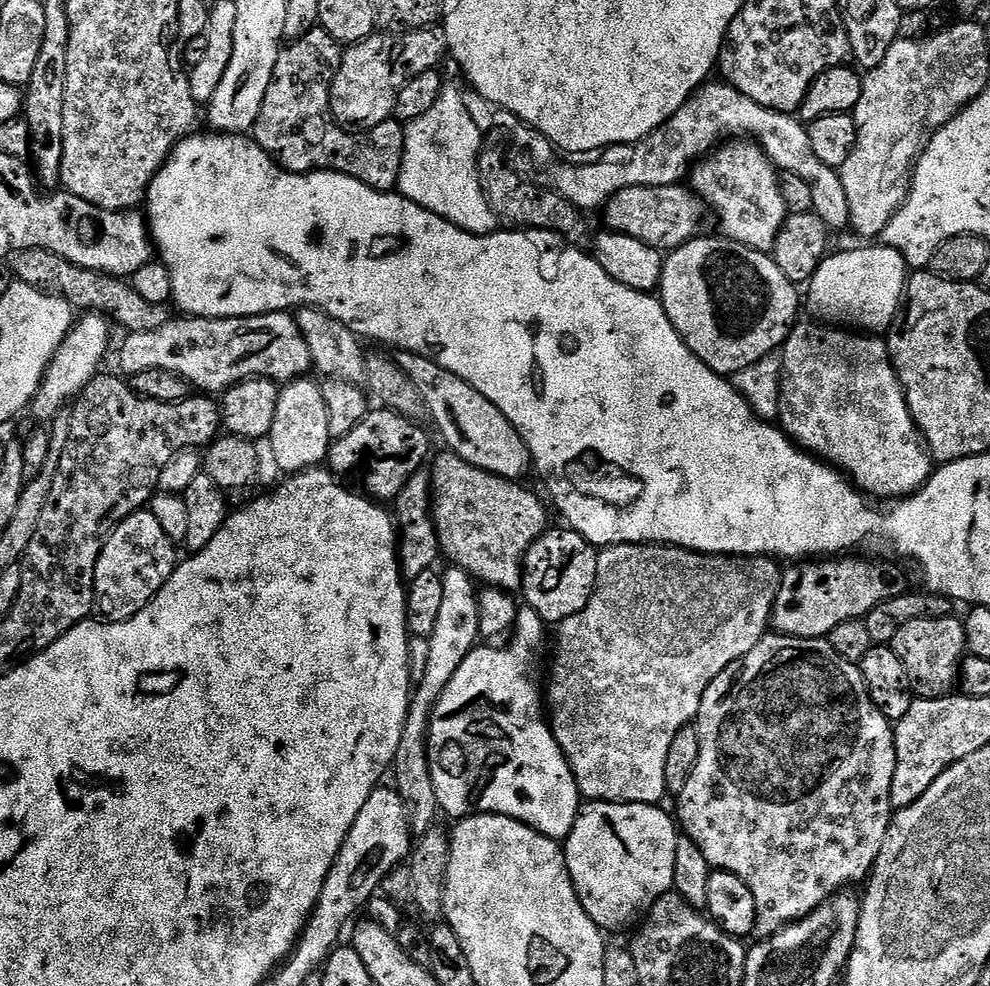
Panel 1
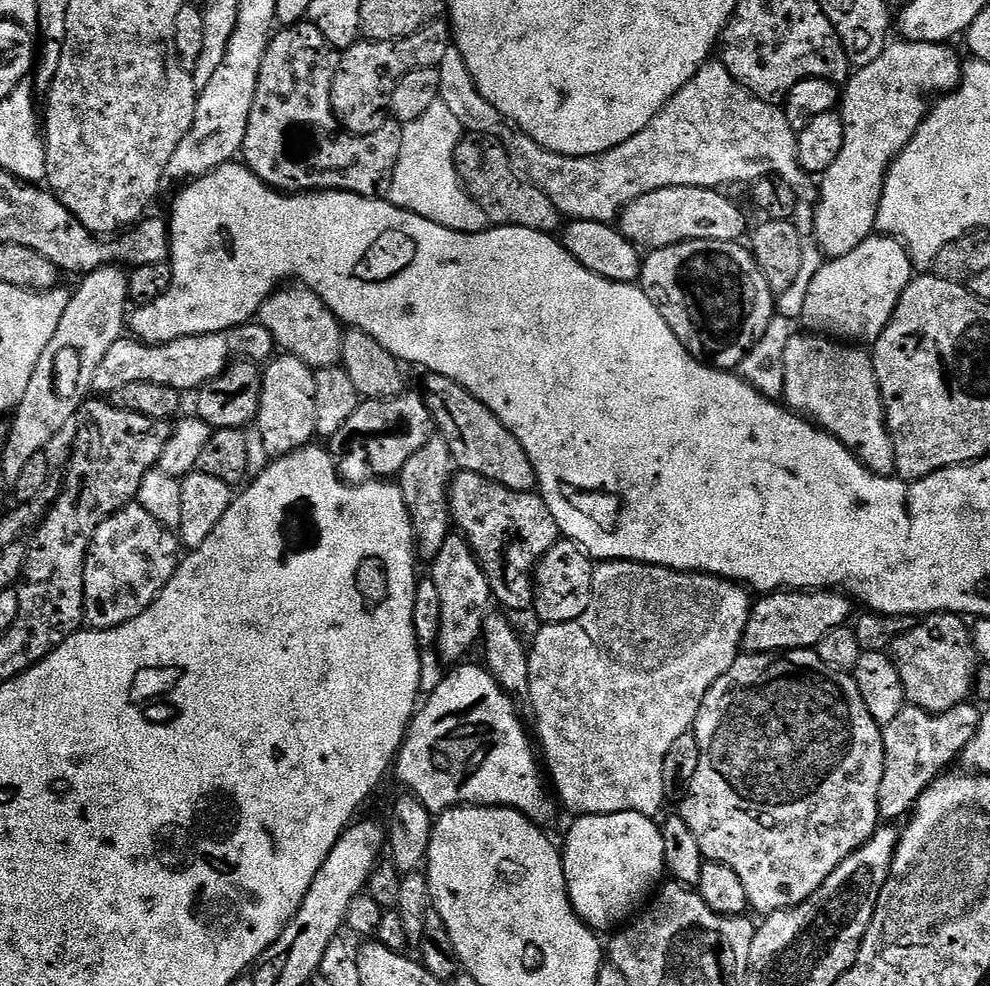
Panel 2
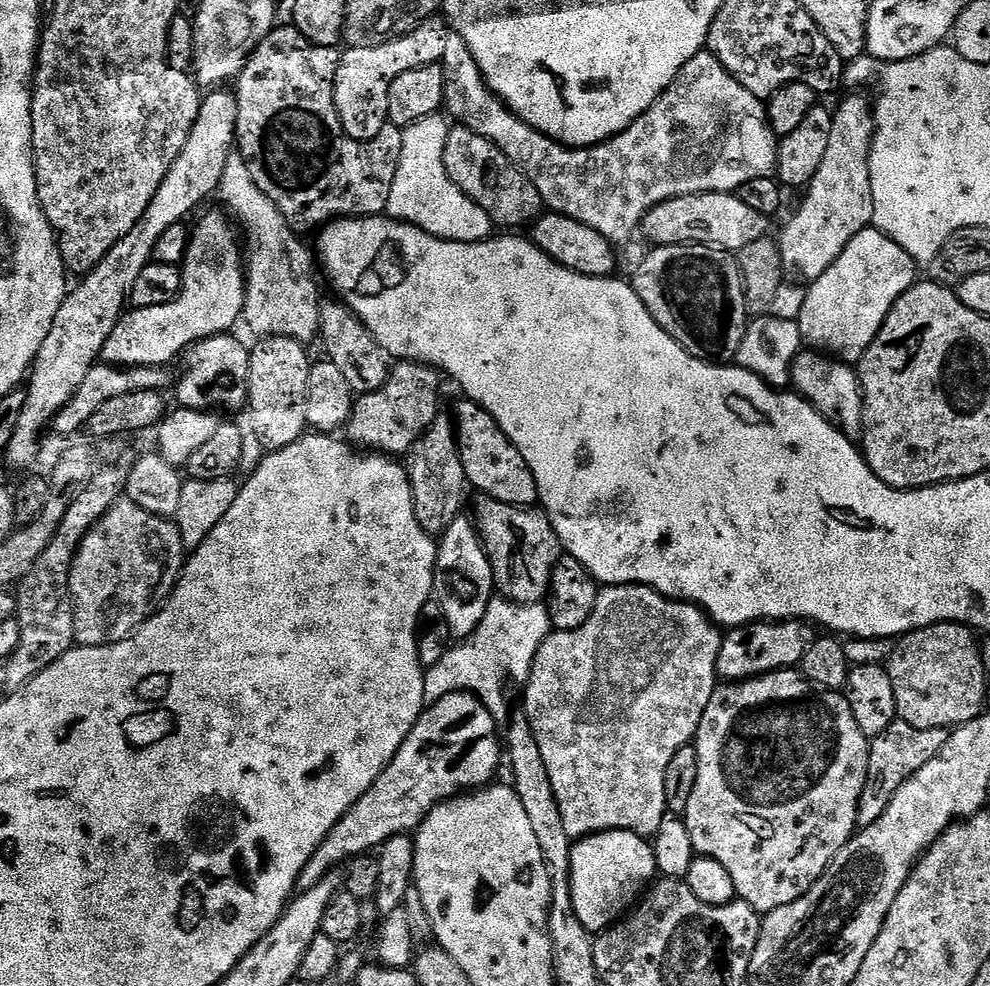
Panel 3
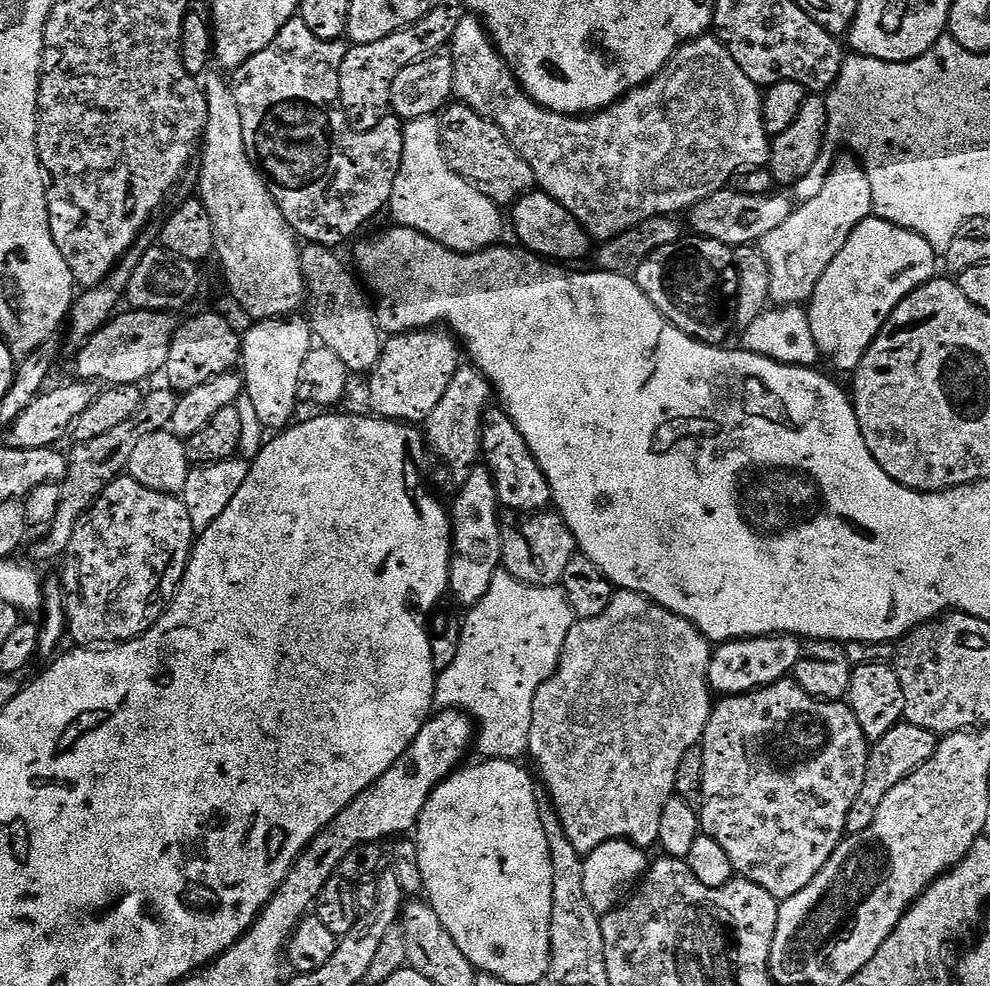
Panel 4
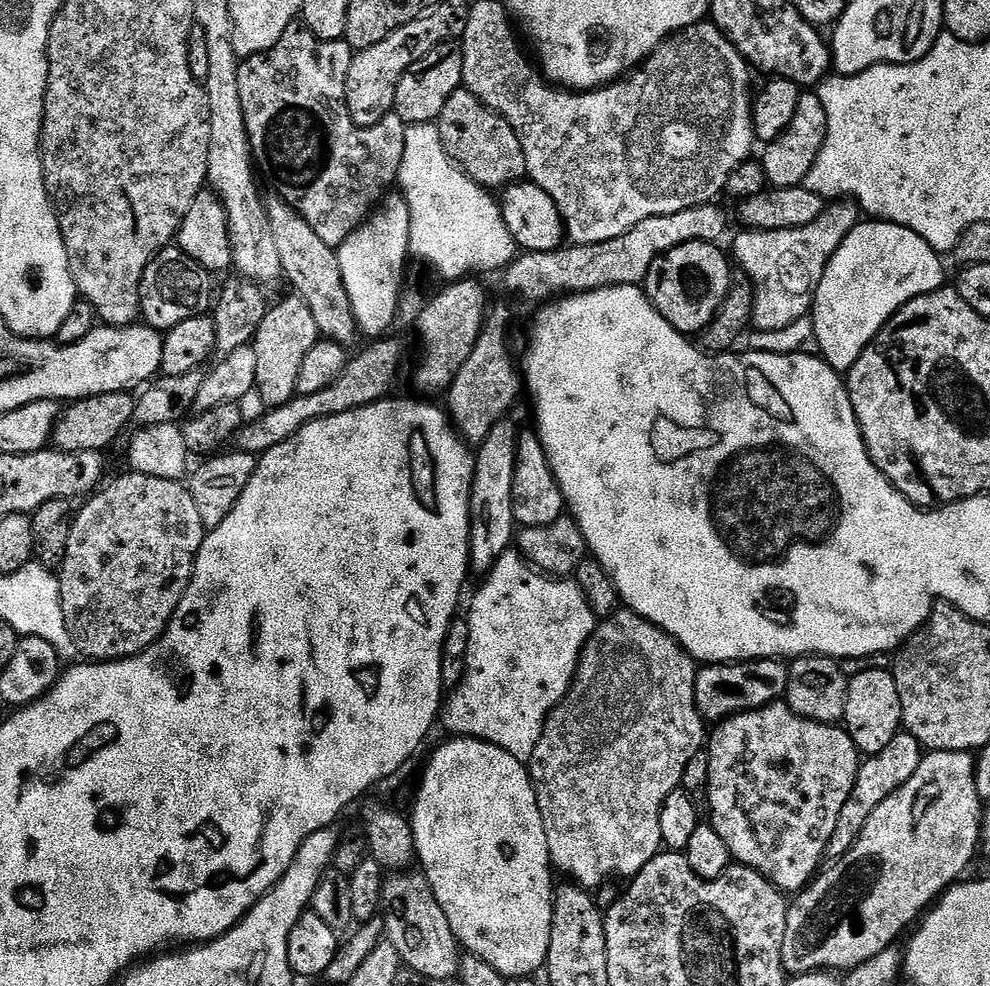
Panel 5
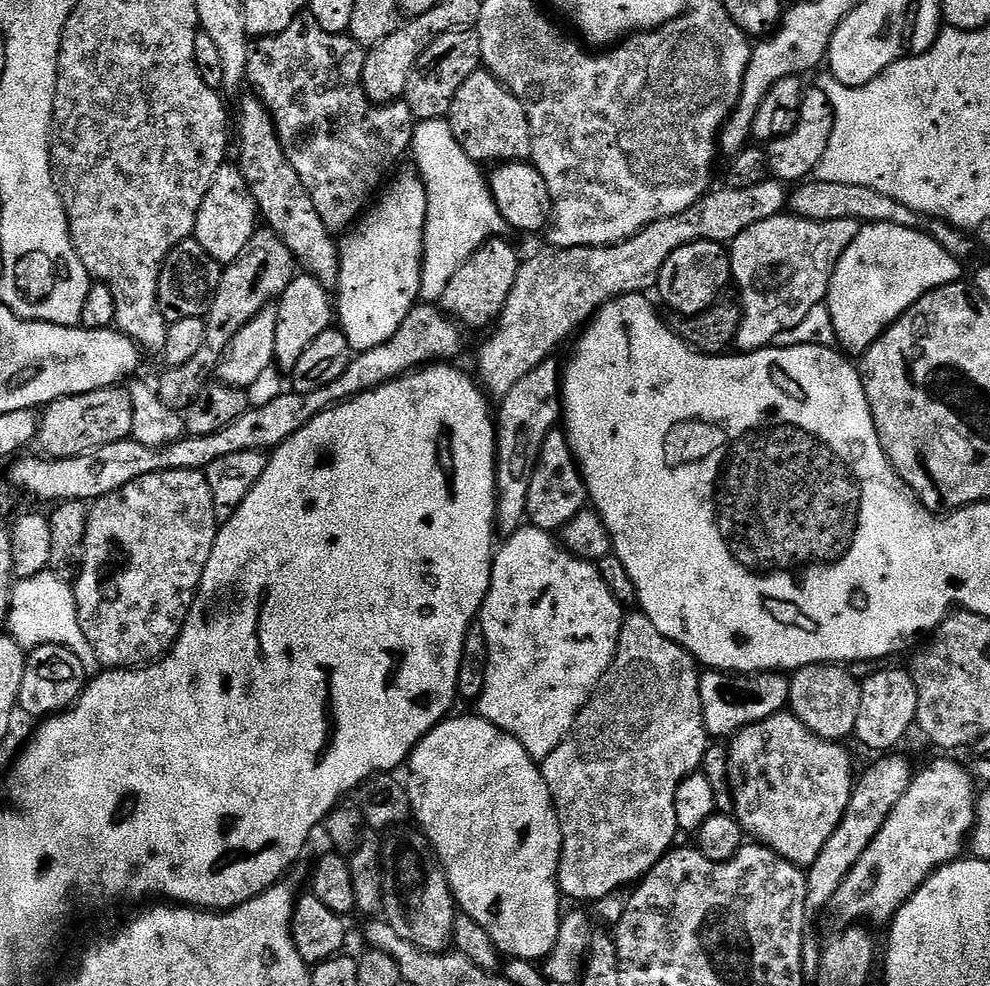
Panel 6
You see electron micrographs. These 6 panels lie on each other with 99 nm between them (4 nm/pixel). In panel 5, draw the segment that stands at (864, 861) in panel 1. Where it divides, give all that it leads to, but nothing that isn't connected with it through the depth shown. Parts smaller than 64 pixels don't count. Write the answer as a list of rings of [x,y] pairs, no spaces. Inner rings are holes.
[[[784,702],[768,704],[754,712],[740,712],[713,728],[706,744],[709,756],[706,803],[712,811],[712,829],[726,842],[737,865],[752,868],[785,894],[803,892],[825,863],[834,826],[838,826],[842,806],[846,806],[846,798],[854,790],[862,753],[843,727],[806,720]]]

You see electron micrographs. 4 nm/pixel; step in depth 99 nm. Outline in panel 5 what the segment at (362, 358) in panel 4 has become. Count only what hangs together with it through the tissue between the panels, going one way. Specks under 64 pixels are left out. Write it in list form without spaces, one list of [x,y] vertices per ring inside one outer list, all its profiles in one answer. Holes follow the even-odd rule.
[[[267,195],[263,199],[267,232],[278,252],[283,277],[290,280],[297,295],[307,304],[308,312],[315,320],[321,337],[332,340],[340,347],[348,348],[354,343],[360,331],[353,316],[349,295],[342,282],[341,267],[335,249],[326,246],[308,223],[280,196]]]

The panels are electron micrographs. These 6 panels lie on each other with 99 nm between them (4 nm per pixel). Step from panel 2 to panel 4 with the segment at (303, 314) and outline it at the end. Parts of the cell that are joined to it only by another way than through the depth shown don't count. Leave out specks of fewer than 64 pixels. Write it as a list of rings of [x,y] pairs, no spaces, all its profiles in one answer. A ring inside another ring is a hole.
[[[218,76],[204,82],[207,98],[207,126],[202,141],[202,176],[200,178],[199,199],[206,206],[210,222],[214,224],[216,239],[215,259],[220,259],[224,267],[224,276],[228,279],[228,288],[240,308],[253,321],[278,320],[291,317],[306,304],[308,284],[304,280],[303,264],[300,261],[302,244],[296,232],[282,214],[275,198],[270,194],[269,186],[259,168],[246,150],[245,134],[242,131],[241,110],[238,109],[235,89]]]

